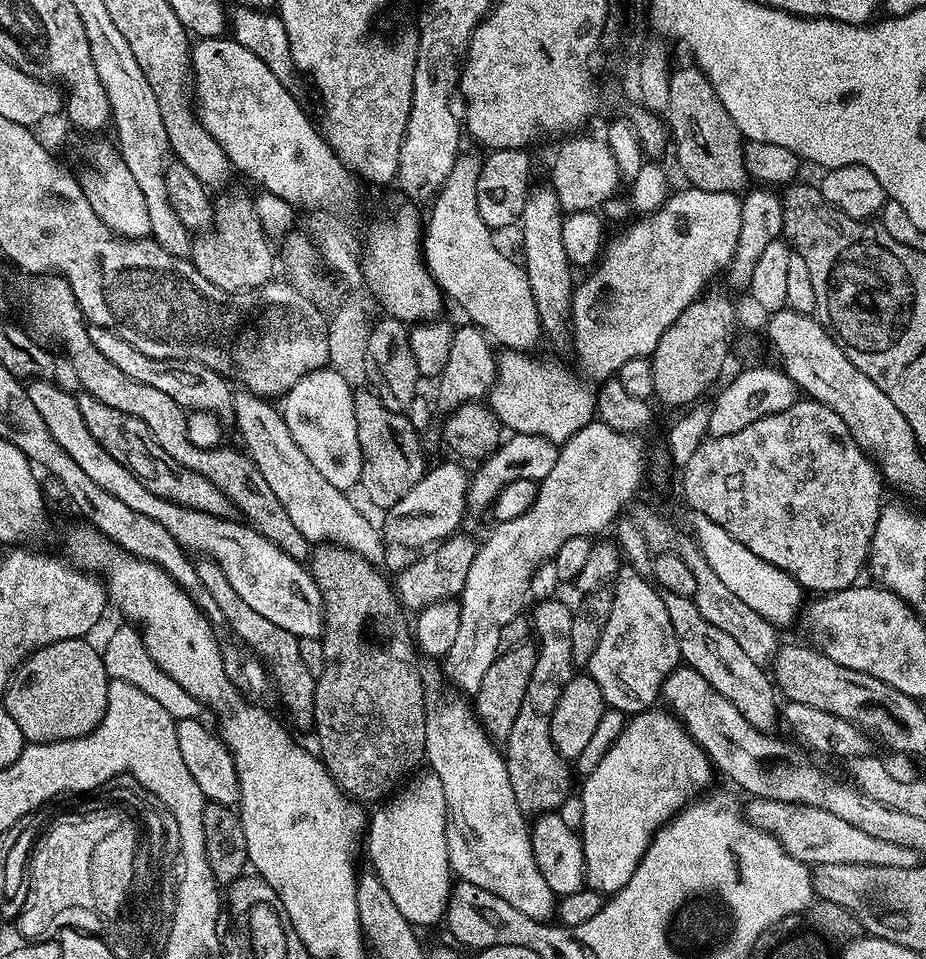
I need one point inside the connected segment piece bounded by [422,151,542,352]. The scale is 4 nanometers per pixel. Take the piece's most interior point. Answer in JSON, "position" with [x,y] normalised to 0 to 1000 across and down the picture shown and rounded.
{"position":[498,265]}

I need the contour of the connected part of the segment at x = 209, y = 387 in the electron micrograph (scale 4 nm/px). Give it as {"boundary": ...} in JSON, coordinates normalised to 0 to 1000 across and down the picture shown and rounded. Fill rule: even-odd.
{"boundary":[[[99,340],[95,347],[102,361],[106,361],[106,365],[119,373],[119,377],[123,377],[132,390],[140,390],[140,394],[149,394],[149,398],[158,398],[158,403],[175,407],[175,411],[184,411],[184,415],[188,415],[188,419],[192,419],[192,423],[204,431],[224,430],[242,436],[242,433],[251,430],[252,406],[246,406],[245,398],[238,393],[239,389],[234,385],[215,380],[213,375],[167,375],[113,342]]]}

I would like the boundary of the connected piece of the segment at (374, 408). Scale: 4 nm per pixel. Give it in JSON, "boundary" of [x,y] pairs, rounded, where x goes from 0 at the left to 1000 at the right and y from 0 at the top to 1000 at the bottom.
{"boundary":[[[397,405],[382,412],[382,432],[387,440],[387,461],[391,469],[391,494],[388,508],[397,521],[411,532],[424,530],[458,497],[460,483],[454,468],[455,452],[435,430],[421,428],[405,408]]]}

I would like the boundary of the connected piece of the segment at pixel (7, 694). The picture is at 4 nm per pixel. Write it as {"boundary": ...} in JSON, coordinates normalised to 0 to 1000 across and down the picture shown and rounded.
{"boundary":[[[94,666],[68,667],[33,680],[13,702],[13,710],[2,724],[2,737],[19,753],[27,773],[53,776],[83,772],[97,765],[110,753],[117,735],[119,708],[109,677]]]}

